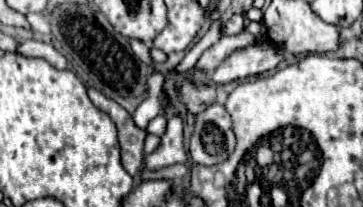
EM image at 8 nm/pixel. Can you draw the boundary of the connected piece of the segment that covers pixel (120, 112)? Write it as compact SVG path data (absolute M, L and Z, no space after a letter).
M88 88L88 98L92 100L92 104L96 108L100 108L102 112L106 112L116 128L118 128L118 140L120 140L120 156L122 156L122 166L126 168L128 174L136 174L140 172L142 160L144 160L144 138L146 138L146 130L138 128L132 120L132 116L114 100L106 98L104 94L100 94L94 88Z

